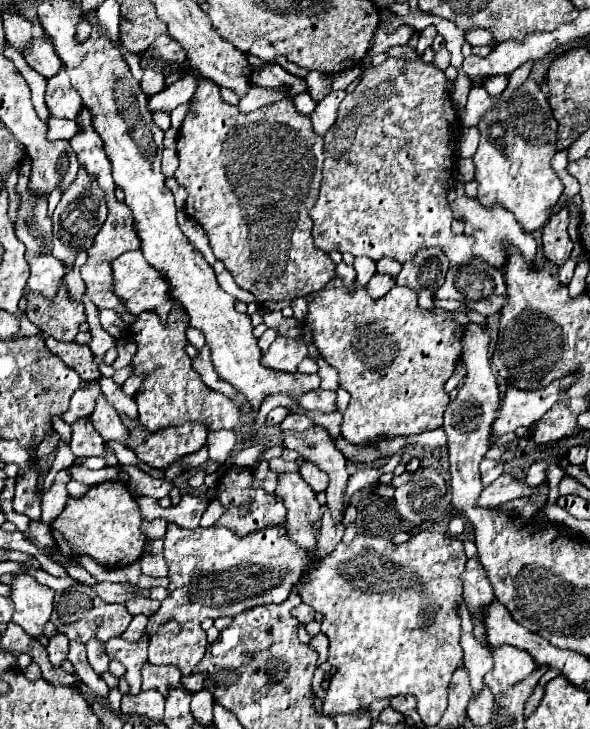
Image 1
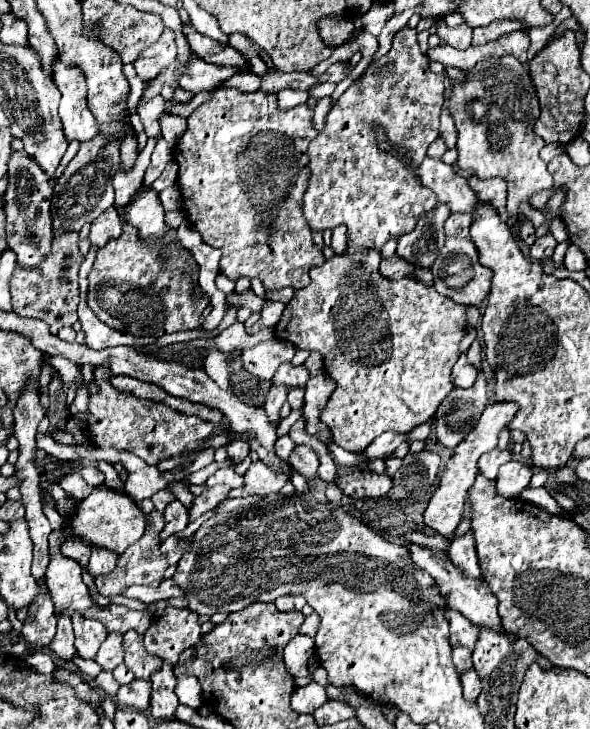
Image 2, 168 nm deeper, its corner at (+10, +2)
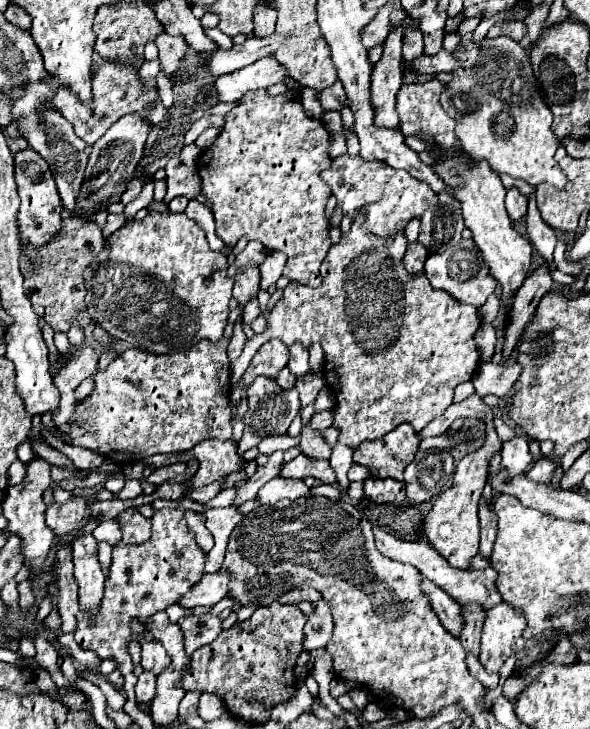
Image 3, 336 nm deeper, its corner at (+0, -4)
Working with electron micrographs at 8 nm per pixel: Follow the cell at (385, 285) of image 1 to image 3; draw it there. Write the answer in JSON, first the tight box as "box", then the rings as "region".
{"box":[404,242,426,274],"region":[[[418,242],[410,244],[406,254],[404,254],[404,268],[410,272],[410,274],[424,274],[424,262],[426,262],[426,248]]]}

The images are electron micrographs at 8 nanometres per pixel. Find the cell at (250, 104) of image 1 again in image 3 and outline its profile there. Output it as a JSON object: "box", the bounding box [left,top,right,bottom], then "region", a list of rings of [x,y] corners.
{"box":[316,82,348,110],"region":[[[334,82],[332,86],[328,86],[328,90],[322,90],[316,94],[316,100],[322,104],[324,110],[340,110],[342,106],[348,104],[342,82]]]}

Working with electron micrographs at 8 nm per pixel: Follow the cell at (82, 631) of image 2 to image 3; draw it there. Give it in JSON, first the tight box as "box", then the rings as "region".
{"box":[74,536,104,610],"region":[[[88,536],[76,538],[74,546],[74,578],[78,582],[78,596],[80,596],[80,610],[96,610],[100,606],[100,598],[104,596],[104,574],[100,570],[98,554],[96,554],[96,540]]]}

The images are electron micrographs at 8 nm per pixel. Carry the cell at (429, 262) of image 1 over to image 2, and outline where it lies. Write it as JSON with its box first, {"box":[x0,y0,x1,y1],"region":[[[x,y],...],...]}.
{"box":[396,202,450,268],"region":[[[438,202],[412,232],[400,236],[396,254],[422,268],[430,268],[434,256],[438,256],[438,250],[444,246],[444,220],[448,220],[450,214],[450,206]]]}

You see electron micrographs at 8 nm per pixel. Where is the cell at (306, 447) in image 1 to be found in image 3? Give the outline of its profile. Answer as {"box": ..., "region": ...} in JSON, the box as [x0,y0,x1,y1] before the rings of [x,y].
{"box":[276,368,296,390],"region":[[[284,368],[284,370],[278,374],[276,382],[280,384],[280,388],[282,388],[282,390],[292,390],[292,388],[294,388],[294,384],[296,384],[296,376],[294,376],[294,374],[290,374],[290,370],[288,370],[288,368]]]}

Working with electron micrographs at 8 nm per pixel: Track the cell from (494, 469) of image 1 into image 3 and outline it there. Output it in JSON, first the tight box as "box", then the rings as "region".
{"box":[500,434,532,480],"region":[[[516,434],[514,440],[504,442],[500,454],[502,454],[502,468],[508,474],[506,480],[512,480],[514,474],[528,470],[532,462],[532,454],[528,450],[528,438],[524,434]]]}

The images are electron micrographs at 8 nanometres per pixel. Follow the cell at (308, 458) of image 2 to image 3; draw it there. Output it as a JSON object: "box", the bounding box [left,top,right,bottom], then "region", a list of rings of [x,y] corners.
{"box":[300,426,332,460],"region":[[[310,426],[302,428],[302,442],[300,442],[300,450],[304,456],[314,458],[314,460],[328,460],[332,454],[332,448],[326,444],[326,440],[318,434],[318,430],[312,430]]]}

